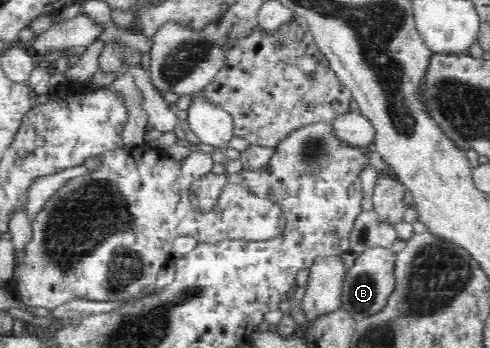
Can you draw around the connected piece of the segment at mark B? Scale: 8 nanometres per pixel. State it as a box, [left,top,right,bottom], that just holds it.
[341,247,395,323]

